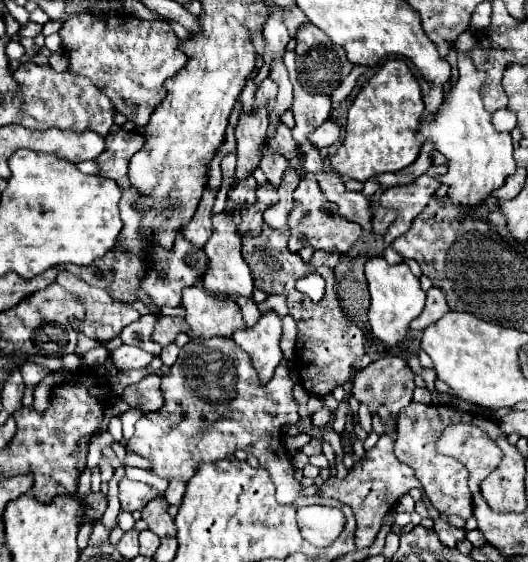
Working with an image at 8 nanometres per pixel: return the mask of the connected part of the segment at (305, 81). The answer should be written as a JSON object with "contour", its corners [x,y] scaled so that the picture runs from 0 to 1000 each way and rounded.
{"contour":[[[591,41],[572,48],[561,62],[561,119],[564,119],[564,144],[583,165],[610,165],[629,169],[629,162],[648,148],[648,141],[667,126],[667,112],[655,105],[652,87],[636,84],[606,52]]]}

